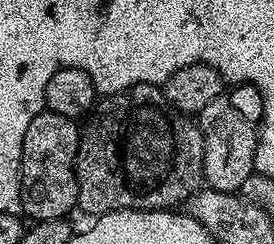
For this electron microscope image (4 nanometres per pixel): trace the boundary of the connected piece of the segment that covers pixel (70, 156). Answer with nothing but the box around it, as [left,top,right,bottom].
[18,109,80,222]

